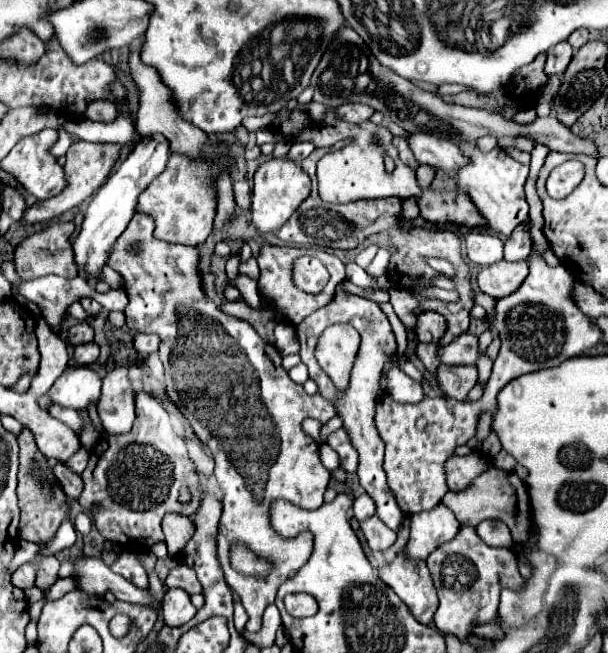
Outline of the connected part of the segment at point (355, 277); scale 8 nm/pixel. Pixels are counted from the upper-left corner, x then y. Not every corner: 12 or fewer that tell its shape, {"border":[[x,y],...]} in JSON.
{"border":[[356,263],[346,267],[346,279],[354,285],[380,289],[386,291],[386,287],[380,287],[372,277],[366,275],[362,267]]}

